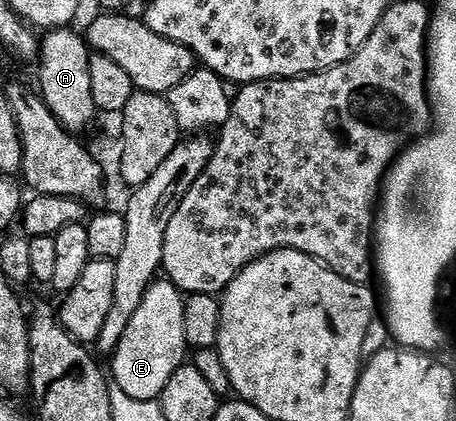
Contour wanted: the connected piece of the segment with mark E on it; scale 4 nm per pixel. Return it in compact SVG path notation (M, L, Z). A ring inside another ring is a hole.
M155 281L149 286L143 305L135 309L135 317L131 317L127 333L123 333L111 356L111 379L116 390L127 393L127 397L135 397L135 401L160 400L167 381L171 381L173 374L186 362L187 344L183 337L185 300L186 296L174 283Z

